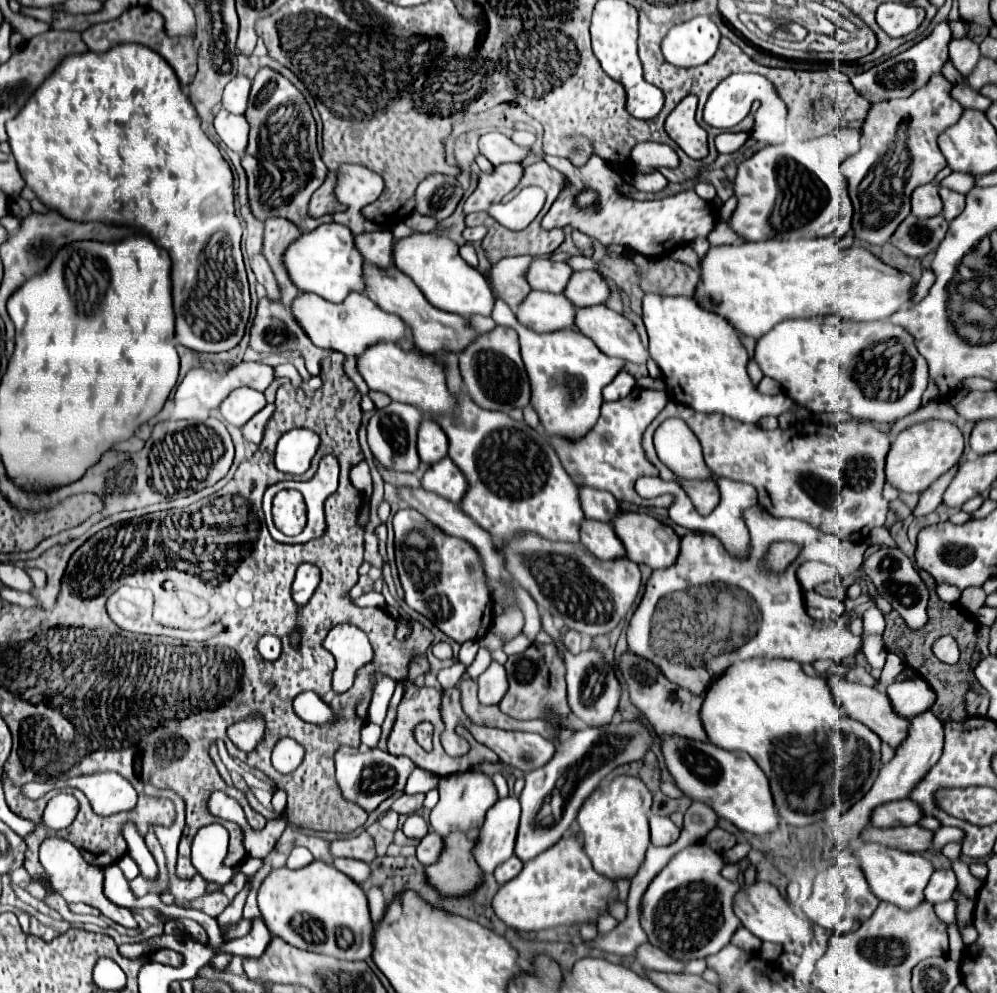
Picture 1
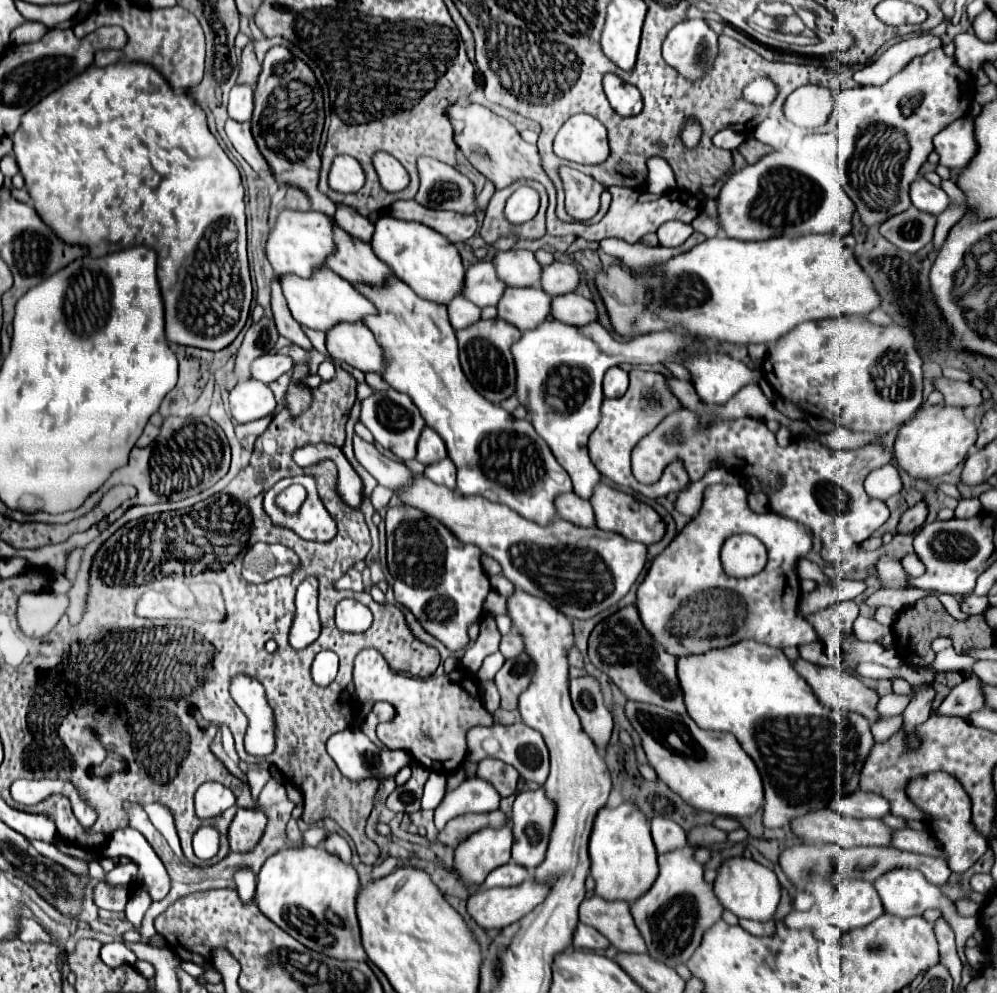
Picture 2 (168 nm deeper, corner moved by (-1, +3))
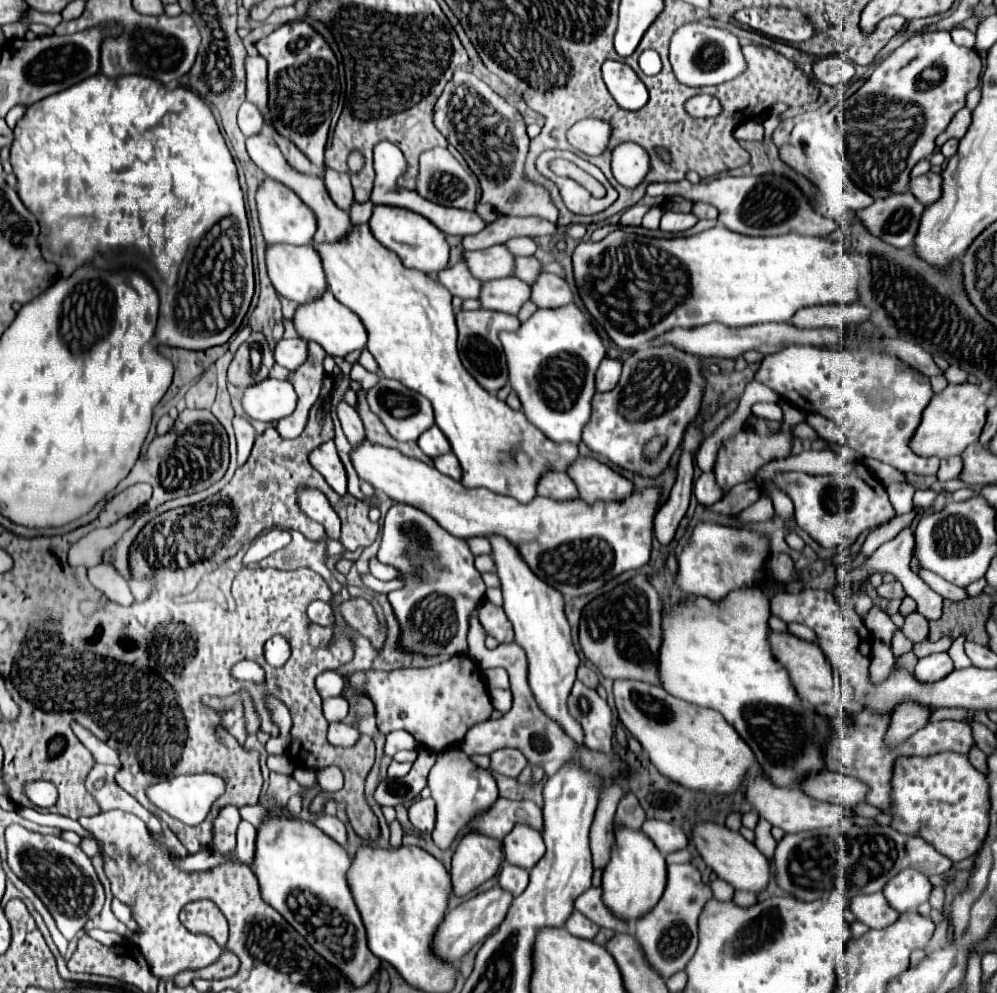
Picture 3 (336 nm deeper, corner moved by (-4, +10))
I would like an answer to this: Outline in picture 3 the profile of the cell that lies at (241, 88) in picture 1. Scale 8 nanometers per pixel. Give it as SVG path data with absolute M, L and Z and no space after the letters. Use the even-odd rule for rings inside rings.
M246 100L246 102L242 102L242 106L238 110L238 126L240 126L240 130L246 136L252 136L252 134L256 134L256 132L262 130L264 116L262 116L262 112L254 104L250 104Z

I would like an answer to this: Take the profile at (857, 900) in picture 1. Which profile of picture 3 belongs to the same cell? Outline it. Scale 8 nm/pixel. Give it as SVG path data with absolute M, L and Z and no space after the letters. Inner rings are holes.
M882 892L852 896L850 910L858 922L862 922L870 928L886 928L900 916L894 908L890 908L890 904L882 896Z

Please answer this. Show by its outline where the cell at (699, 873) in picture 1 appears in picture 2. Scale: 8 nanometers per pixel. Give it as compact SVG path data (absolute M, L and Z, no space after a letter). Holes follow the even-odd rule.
M689 847L659 855L659 877L655 885L641 899L631 903L631 915L647 943L649 955L673 969L689 961L701 943L703 931L719 921L721 913L723 905L715 897L713 885L705 883L703 867L693 859Z

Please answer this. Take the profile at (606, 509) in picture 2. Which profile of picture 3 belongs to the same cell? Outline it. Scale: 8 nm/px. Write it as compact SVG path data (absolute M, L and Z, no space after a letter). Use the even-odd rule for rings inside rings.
M578 458L568 468L568 474L576 482L580 498L586 504L594 504L600 500L622 502L634 494L634 484L630 480L594 458Z

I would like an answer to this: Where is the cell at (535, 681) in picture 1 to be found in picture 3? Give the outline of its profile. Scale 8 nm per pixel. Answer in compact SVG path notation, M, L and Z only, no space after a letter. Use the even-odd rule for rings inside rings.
M492 668L484 672L488 688L508 688L508 672L504 668Z

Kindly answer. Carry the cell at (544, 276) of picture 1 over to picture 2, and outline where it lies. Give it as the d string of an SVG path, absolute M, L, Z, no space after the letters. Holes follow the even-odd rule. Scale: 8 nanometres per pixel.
M509 249L497 251L491 259L497 277L509 287L535 287L539 285L541 265L531 251Z

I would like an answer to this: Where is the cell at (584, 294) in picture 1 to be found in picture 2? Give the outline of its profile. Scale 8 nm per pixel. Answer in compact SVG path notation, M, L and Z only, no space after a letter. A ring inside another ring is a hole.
M555 261L555 263L543 267L539 285L547 295L555 297L561 293L571 293L579 281L581 281L581 275L573 265Z

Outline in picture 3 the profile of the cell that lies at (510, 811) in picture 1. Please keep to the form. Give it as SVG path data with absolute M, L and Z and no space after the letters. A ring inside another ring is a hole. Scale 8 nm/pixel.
M476 832L462 836L452 856L452 894L466 896L486 880L496 876L502 864L502 856L504 848L500 840Z

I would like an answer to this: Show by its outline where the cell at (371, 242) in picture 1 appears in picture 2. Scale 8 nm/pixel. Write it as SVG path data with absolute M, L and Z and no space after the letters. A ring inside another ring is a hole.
M337 205L337 211L335 211L335 223L339 227L343 227L349 235L353 237L359 237L363 241L369 241L371 235L373 235L373 225L367 221L367 217L359 215L355 209L347 207L347 205Z

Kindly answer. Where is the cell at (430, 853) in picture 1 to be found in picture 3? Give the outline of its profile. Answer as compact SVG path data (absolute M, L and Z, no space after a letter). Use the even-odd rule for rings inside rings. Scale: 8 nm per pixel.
M498 798L486 812L478 812L468 822L468 828L502 840L516 822L530 824L542 830L542 810L534 802L528 802L528 800L514 802L508 798Z

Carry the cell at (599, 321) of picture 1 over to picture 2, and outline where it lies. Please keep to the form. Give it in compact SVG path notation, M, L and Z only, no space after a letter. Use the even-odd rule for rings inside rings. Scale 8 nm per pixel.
M577 293L555 295L551 299L551 317L567 325L587 325L591 321L597 321L593 301Z

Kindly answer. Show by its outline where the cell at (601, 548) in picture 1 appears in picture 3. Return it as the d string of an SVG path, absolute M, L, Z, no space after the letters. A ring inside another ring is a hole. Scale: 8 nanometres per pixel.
M546 472L538 482L538 494L552 498L552 500L580 498L576 484L564 472Z

